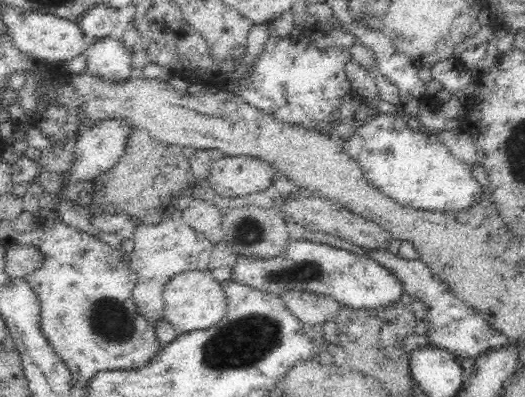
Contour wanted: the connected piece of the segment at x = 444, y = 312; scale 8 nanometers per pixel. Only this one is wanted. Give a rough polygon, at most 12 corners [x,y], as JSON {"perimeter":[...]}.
{"perimeter":[[366,255],[428,307],[431,345],[461,362],[509,344],[420,260]]}

